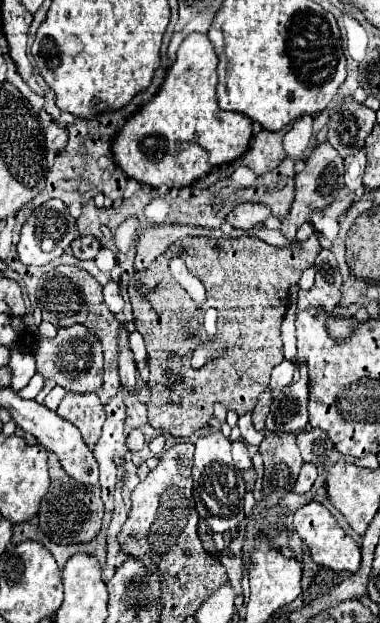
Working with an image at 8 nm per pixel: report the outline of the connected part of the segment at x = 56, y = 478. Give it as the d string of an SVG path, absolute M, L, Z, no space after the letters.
M49 451L49 475L51 475L51 487L49 487L47 495L43 497L39 513L37 513L39 527L55 543L91 541L101 531L101 519L103 519L101 487L99 485L81 485L77 481L71 481L71 477L67 477L63 473L59 459L51 451Z

